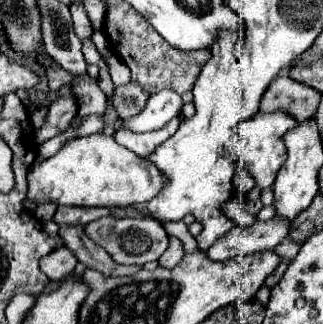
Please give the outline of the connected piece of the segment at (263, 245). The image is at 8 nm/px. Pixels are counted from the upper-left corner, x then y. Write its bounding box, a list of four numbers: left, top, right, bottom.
[208,220,290,262]

